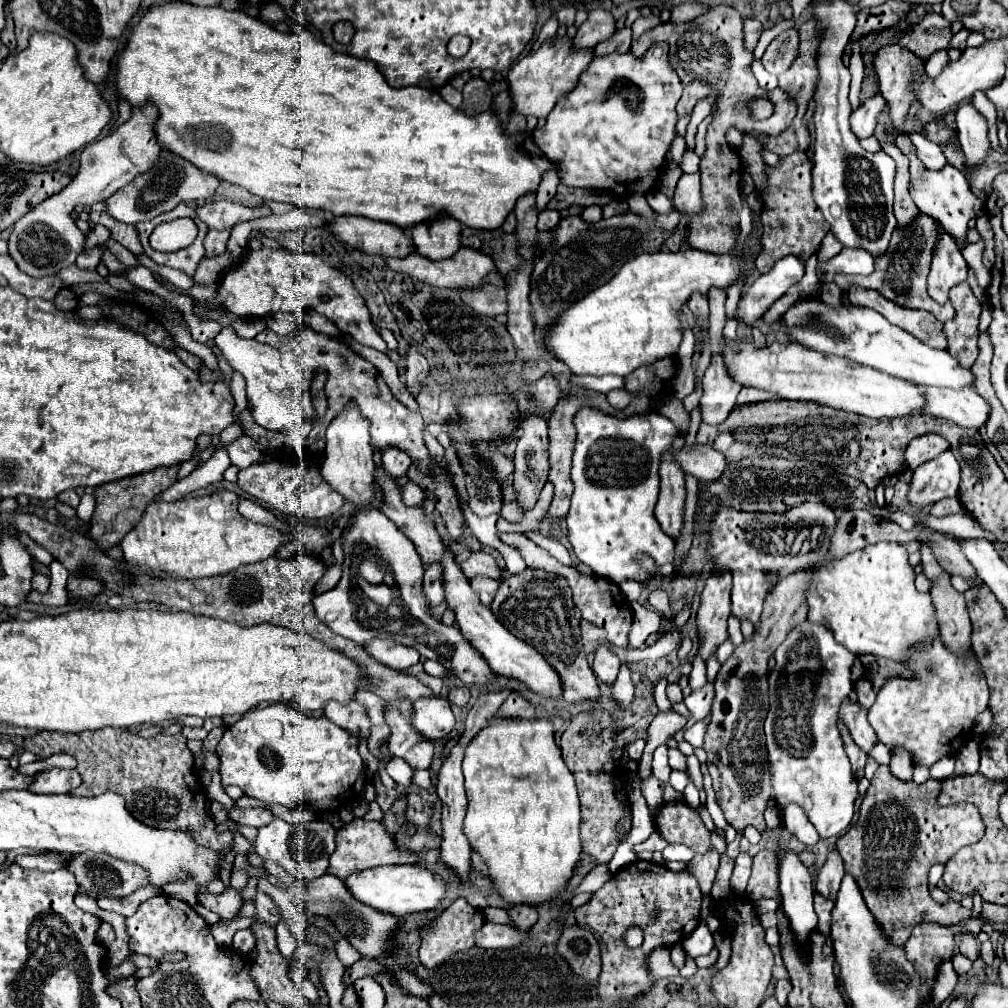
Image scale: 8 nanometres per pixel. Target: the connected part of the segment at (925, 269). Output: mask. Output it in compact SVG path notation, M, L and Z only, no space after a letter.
M919 213L915 217L915 221L911 221L905 227L897 227L893 231L893 237L889 241L887 251L875 259L875 271L869 277L835 275L833 281L839 285L843 295L849 293L851 285L857 285L861 289L873 289L873 291L879 291L883 297L887 297L889 301L893 301L893 303L897 303L901 307L927 309L927 311L931 311L938 321L944 324L949 319L953 319L953 315L955 315L951 302L948 301L944 305L939 305L927 295L927 273L929 273L933 251L937 247L939 233L945 233L941 223L937 219L925 215L925 213Z

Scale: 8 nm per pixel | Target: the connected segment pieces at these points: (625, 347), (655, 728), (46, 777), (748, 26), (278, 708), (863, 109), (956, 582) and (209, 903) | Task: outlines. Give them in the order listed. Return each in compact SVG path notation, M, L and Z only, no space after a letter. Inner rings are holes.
M751 237L749 247L741 249L741 253L731 251L719 255L693 247L685 251L677 249L641 253L623 265L611 281L587 293L573 307L569 307L569 311L563 311L553 321L553 325L545 329L543 345L559 361L563 361L571 373L595 377L625 377L641 365L651 365L663 357L673 357L677 355L683 339L679 311L689 301L689 297L693 293L709 297L713 287L727 289L741 277L745 279L755 267L753 261L761 249L761 239ZM627 333L631 337L629 343Z
M675 711L671 713L657 713L657 717L653 719L653 723L647 729L647 745L639 763L639 777L649 777L653 773L651 769L651 757L655 747L667 743L667 739L671 735L675 735L675 731L679 731L683 727L683 717Z
M47 769L37 773L37 781L29 787L33 793L71 793L81 785L79 773L67 769Z
M743 19L743 31L745 31L745 49L753 51L761 37L763 25L757 19Z
M275 703L265 709L251 709L237 723L227 727L215 753L221 761L219 771L224 789L234 785L241 787L247 797L265 803L323 811L347 801L357 789L361 795L365 771L357 747L357 737L329 719L305 717L289 705Z
M875 95L875 97L867 99L865 103L861 103L861 107L857 111L851 113L851 131L859 141L873 135L877 117L885 109L885 105L887 105L885 99L881 95Z
M951 576L951 584L960 593L964 593L972 587L980 587L983 581L979 578L965 580L961 576Z
M227 887L221 895L211 895L211 893L199 893L197 901L207 907L209 911L219 915L219 921L233 921L239 915L241 909L241 897L239 891L233 887Z

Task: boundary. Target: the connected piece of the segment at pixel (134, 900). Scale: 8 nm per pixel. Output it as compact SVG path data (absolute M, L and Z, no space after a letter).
M145 885L145 887L133 891L131 895L123 897L123 899L115 899L115 897L99 897L99 899L97 899L97 905L99 905L101 909L117 911L117 913L129 917L129 915L133 915L133 913L139 909L139 905L141 905L145 899L155 897L155 893L161 893L161 889L155 889L153 885Z

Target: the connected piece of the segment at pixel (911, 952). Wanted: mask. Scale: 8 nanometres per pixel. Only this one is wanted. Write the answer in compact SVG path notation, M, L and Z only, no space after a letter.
M919 923L913 927L911 937L905 943L905 955L915 965L921 987L919 997L923 1003L931 999L931 989L941 961L949 961L955 951L955 935L951 927L939 923Z

